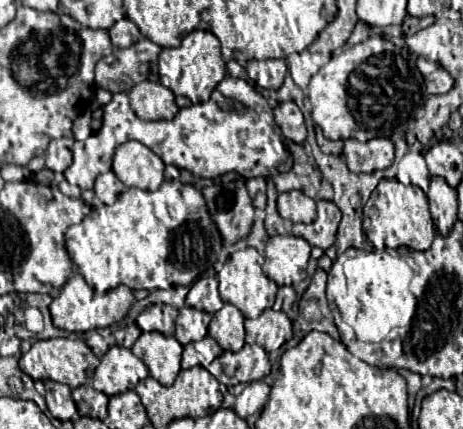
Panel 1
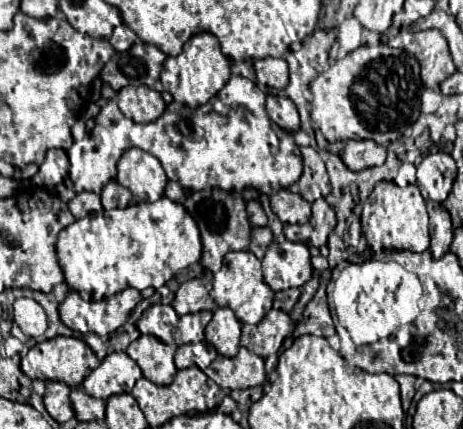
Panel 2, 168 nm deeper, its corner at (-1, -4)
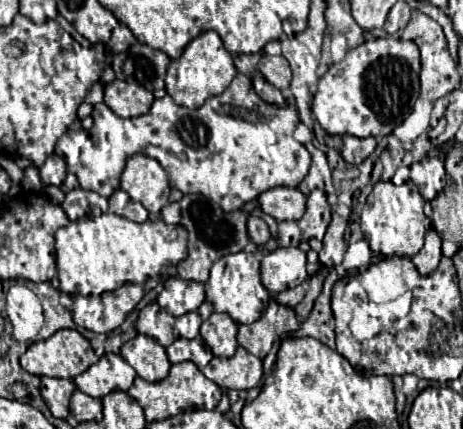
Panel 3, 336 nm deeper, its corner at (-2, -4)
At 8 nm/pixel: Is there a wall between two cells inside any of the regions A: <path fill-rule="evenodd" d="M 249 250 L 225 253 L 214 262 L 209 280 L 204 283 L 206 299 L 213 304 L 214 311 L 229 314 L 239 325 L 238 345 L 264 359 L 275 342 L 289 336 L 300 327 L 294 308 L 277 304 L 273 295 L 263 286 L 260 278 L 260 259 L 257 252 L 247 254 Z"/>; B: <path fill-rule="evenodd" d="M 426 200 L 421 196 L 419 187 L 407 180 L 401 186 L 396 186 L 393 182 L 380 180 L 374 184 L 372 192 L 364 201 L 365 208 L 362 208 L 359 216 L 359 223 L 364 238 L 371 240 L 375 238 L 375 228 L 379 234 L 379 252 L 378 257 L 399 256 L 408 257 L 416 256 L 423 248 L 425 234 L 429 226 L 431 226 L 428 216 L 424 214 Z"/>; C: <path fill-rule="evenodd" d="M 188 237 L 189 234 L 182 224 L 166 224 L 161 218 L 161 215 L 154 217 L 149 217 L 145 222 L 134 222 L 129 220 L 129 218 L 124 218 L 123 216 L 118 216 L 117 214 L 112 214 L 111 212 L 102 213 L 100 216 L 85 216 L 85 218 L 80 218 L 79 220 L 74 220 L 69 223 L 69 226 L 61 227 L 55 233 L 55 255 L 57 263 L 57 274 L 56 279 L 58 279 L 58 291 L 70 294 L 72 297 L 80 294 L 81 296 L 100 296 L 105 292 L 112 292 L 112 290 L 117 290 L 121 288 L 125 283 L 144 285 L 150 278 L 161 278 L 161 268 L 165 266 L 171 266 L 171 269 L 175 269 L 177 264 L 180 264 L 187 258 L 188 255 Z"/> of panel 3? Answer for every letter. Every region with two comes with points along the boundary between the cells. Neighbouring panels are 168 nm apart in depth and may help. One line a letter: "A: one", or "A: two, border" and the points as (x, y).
A: two, border (272, 297), (257, 319), (251, 323), (241, 323), (239, 325)
B: one
C: one

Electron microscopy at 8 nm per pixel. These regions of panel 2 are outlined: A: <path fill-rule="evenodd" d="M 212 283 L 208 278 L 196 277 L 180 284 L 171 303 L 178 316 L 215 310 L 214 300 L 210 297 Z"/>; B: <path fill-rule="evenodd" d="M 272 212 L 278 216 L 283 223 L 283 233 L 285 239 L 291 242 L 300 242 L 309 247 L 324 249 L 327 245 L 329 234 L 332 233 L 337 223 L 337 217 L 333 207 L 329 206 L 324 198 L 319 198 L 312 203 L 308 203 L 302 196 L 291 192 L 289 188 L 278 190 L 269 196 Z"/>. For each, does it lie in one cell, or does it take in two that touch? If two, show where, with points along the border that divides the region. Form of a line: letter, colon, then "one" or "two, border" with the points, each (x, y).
A: one
B: two, border (311, 203), (311, 213), (304, 223), (283, 224)

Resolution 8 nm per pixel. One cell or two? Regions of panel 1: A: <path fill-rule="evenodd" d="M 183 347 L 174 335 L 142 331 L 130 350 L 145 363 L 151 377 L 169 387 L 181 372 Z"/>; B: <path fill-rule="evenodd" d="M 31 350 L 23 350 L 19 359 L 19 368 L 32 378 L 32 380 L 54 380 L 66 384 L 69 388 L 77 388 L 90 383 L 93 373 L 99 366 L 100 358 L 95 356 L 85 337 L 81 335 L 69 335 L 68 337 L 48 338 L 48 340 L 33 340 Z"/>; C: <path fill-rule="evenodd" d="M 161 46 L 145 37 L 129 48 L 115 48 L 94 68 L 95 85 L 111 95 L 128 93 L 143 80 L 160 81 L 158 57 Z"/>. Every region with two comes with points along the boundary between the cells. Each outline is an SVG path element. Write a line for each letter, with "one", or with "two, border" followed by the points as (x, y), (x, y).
A: one
B: one
C: one

